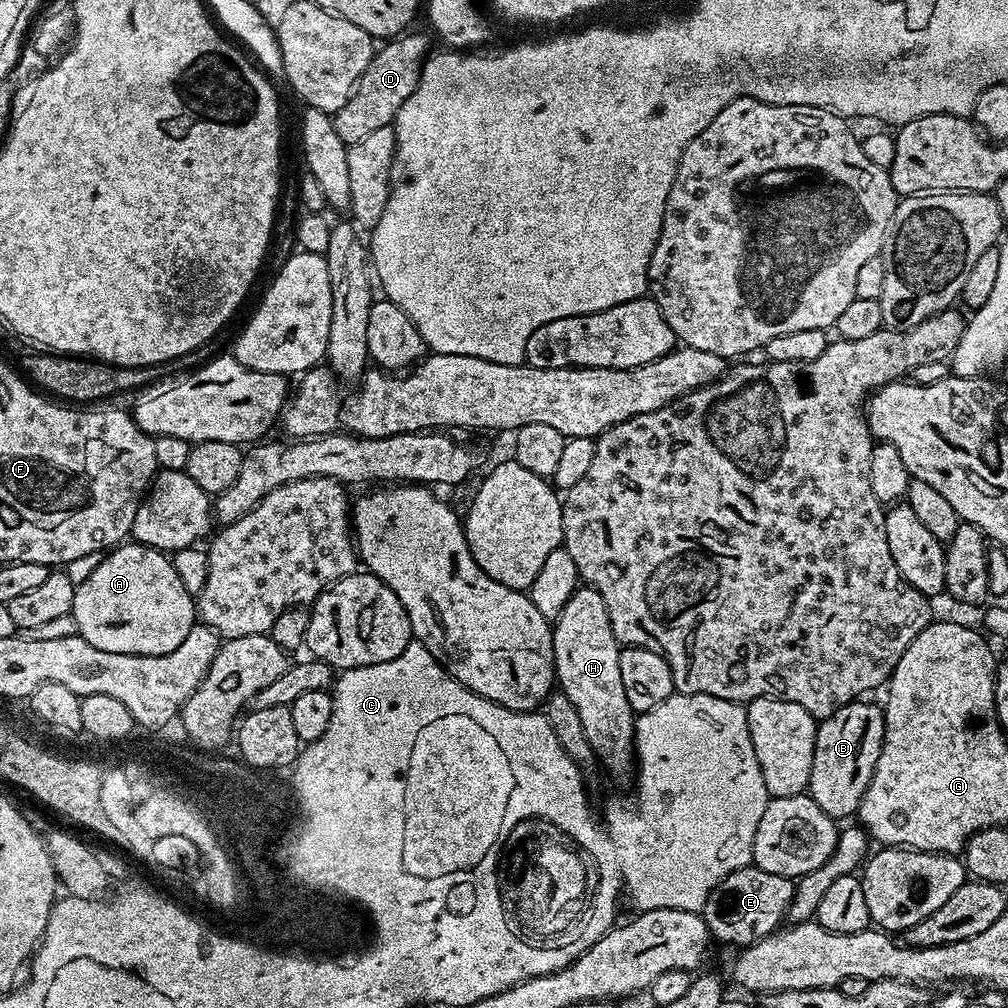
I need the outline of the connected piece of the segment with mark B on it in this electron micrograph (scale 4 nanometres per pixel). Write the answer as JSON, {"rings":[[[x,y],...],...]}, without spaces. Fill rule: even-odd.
{"rings":[[[857,698],[840,705],[839,710],[830,714],[825,720],[819,721],[816,729],[816,745],[814,746],[814,766],[810,770],[808,792],[826,815],[833,818],[848,816],[857,811],[868,782],[874,774],[874,766],[878,762],[878,754],[884,745],[884,709],[878,703],[871,704],[871,699]]]}

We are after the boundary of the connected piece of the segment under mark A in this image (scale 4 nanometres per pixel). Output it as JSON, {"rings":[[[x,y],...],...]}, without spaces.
{"rings":[[[135,542],[121,543],[105,556],[108,557],[76,586],[74,606],[70,614],[79,636],[90,642],[90,646],[98,646],[98,650],[110,650],[110,654],[157,656],[178,650],[186,634],[190,634],[192,625],[197,623],[198,608],[186,586],[182,586],[182,578],[178,578],[171,559],[159,548]]]}

